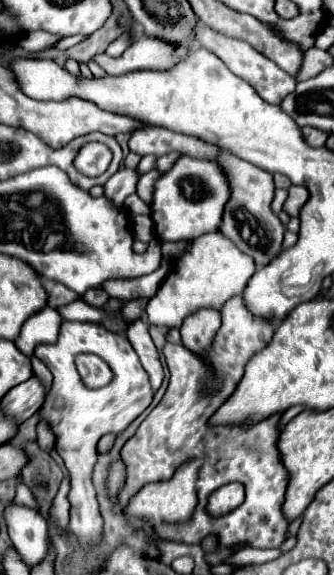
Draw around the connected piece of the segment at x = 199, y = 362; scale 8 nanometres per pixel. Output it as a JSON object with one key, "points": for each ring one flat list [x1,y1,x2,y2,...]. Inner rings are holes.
{"points":[[234,295,222,305,222,327,218,329,212,345,206,349,206,357,196,355,182,345,166,343,164,357,170,369,170,385,162,401,150,411,150,415,140,423,134,437,122,447,122,457,128,469,126,487,120,495,120,505,140,489,140,485,150,481,168,479,174,473,174,467,188,457,194,457,202,451,210,451,214,461,206,467,198,485,198,509,186,525,158,525,156,531,164,539,174,539,178,543,200,543,206,535,216,533,220,545,232,547,234,543,248,543,250,547,280,547,286,535,288,521,282,515,282,501,288,483,288,473,282,469,276,451,276,423,278,417,270,417,260,425,240,431,236,427,208,427,208,417,218,409,222,401,234,391,242,379,246,361,266,347,274,335,274,323,264,317,256,317,244,303,242,295],[238,481,246,487,246,501,234,511,214,517,206,511,208,497,218,487]]}

